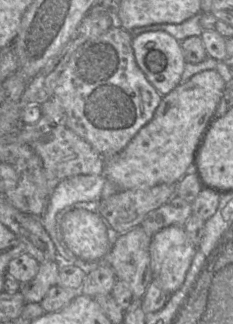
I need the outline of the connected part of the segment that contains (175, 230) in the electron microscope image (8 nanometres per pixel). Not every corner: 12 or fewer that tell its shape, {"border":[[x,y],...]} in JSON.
{"border":[[184,226],[151,239],[153,281],[177,291],[196,246]]}

